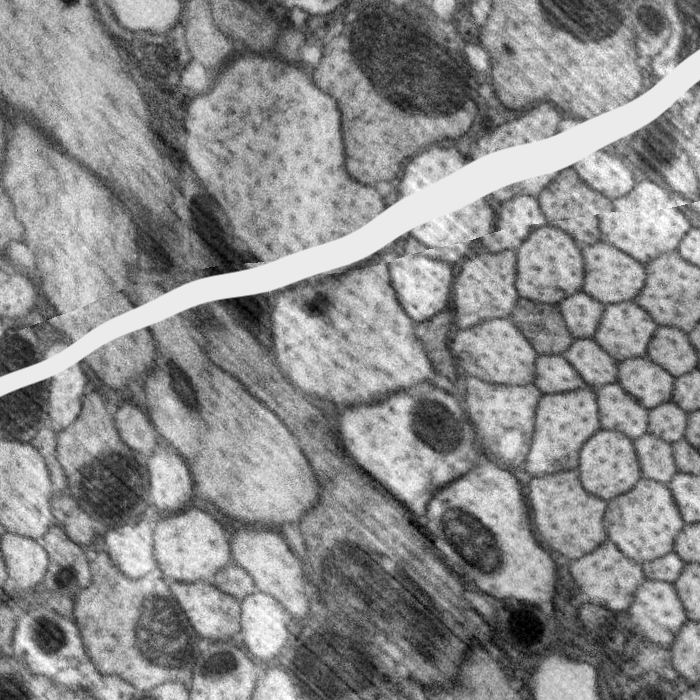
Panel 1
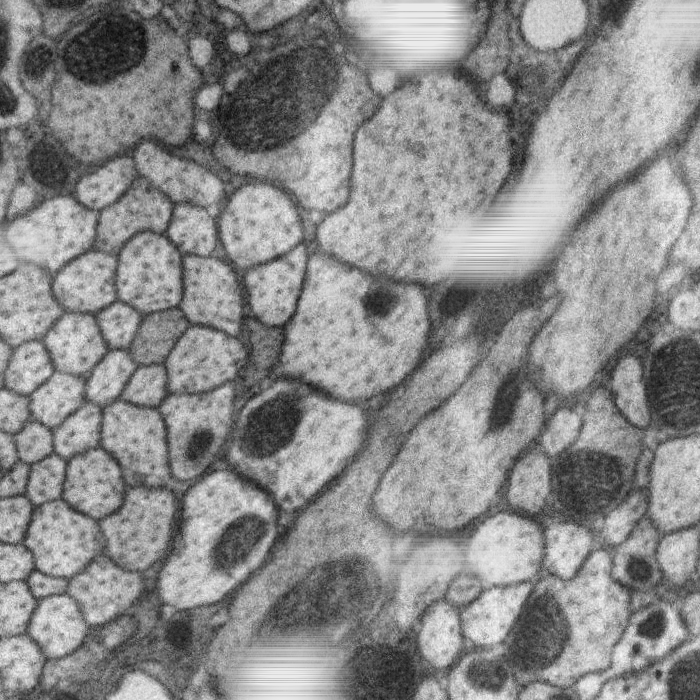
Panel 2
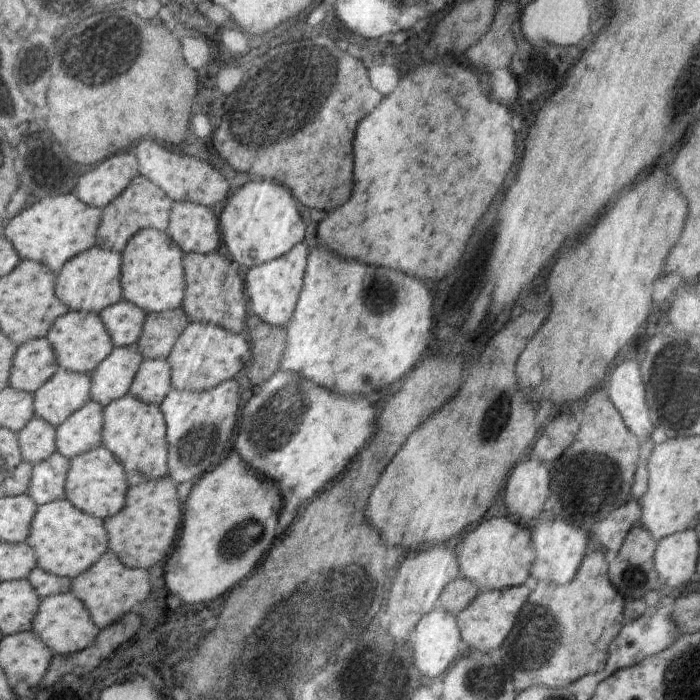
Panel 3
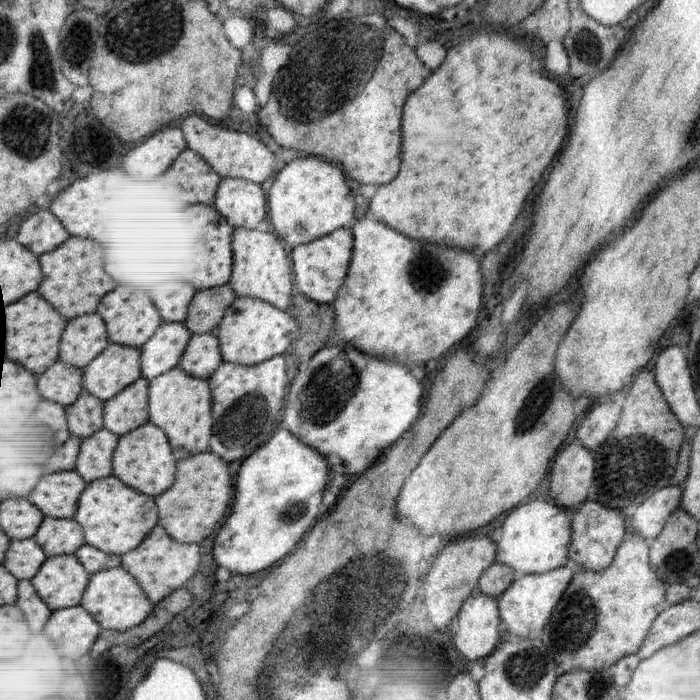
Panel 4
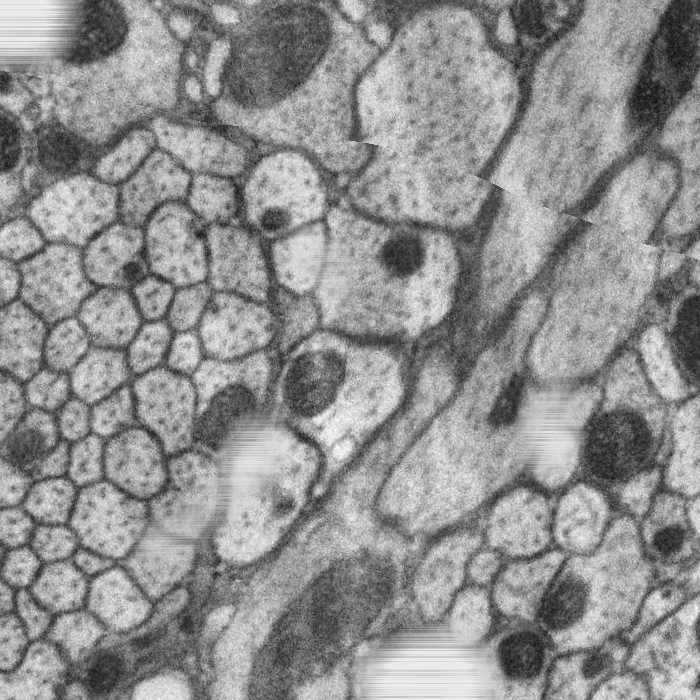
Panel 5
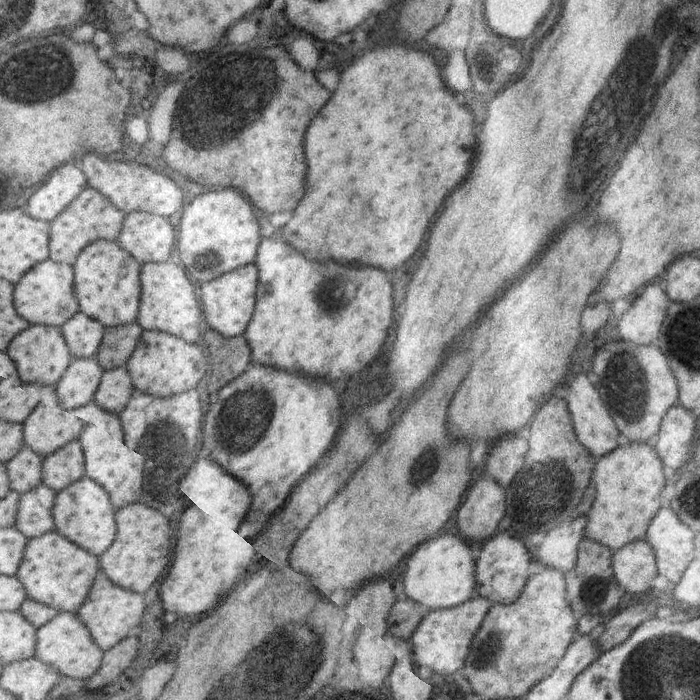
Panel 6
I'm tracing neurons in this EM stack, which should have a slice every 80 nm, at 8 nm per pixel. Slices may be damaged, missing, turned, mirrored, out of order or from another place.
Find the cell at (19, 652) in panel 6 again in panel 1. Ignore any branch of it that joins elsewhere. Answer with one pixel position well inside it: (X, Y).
(697, 589)

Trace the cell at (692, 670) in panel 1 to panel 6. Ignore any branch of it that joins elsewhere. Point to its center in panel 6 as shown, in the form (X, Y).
(30, 681)

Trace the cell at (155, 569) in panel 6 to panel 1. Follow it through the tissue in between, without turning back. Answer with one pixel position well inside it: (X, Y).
(570, 521)

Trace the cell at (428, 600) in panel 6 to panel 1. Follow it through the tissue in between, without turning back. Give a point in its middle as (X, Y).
(191, 547)

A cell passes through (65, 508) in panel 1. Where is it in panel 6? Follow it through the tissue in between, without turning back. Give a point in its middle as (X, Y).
(560, 551)

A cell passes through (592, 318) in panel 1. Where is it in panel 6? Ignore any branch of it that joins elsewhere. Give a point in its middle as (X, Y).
(84, 335)

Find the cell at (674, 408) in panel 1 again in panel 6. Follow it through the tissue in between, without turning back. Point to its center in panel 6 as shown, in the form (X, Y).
(25, 473)

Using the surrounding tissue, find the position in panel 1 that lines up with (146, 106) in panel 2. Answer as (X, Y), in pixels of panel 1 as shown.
(544, 65)

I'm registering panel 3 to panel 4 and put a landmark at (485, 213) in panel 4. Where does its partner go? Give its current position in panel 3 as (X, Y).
(439, 234)

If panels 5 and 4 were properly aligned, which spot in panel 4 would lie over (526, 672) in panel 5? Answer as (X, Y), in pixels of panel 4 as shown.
(526, 691)

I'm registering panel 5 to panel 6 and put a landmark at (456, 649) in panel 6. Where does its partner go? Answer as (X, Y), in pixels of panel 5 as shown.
(532, 603)

